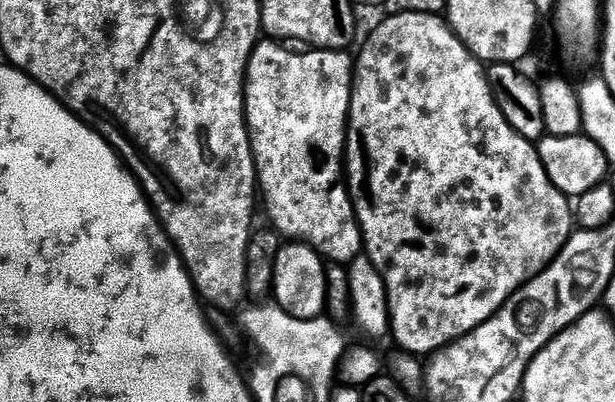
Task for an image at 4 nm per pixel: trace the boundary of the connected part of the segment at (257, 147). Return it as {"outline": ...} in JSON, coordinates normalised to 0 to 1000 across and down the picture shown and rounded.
{"outline":[[[450,102],[420,104],[398,164],[398,308],[405,316],[411,398],[418,413],[421,485],[431,493],[436,552],[454,587],[509,614],[535,654],[567,659],[590,624],[574,498],[567,490],[566,463],[554,448],[577,147],[561,122],[496,122],[488,137],[463,117],[468,114]]]}

